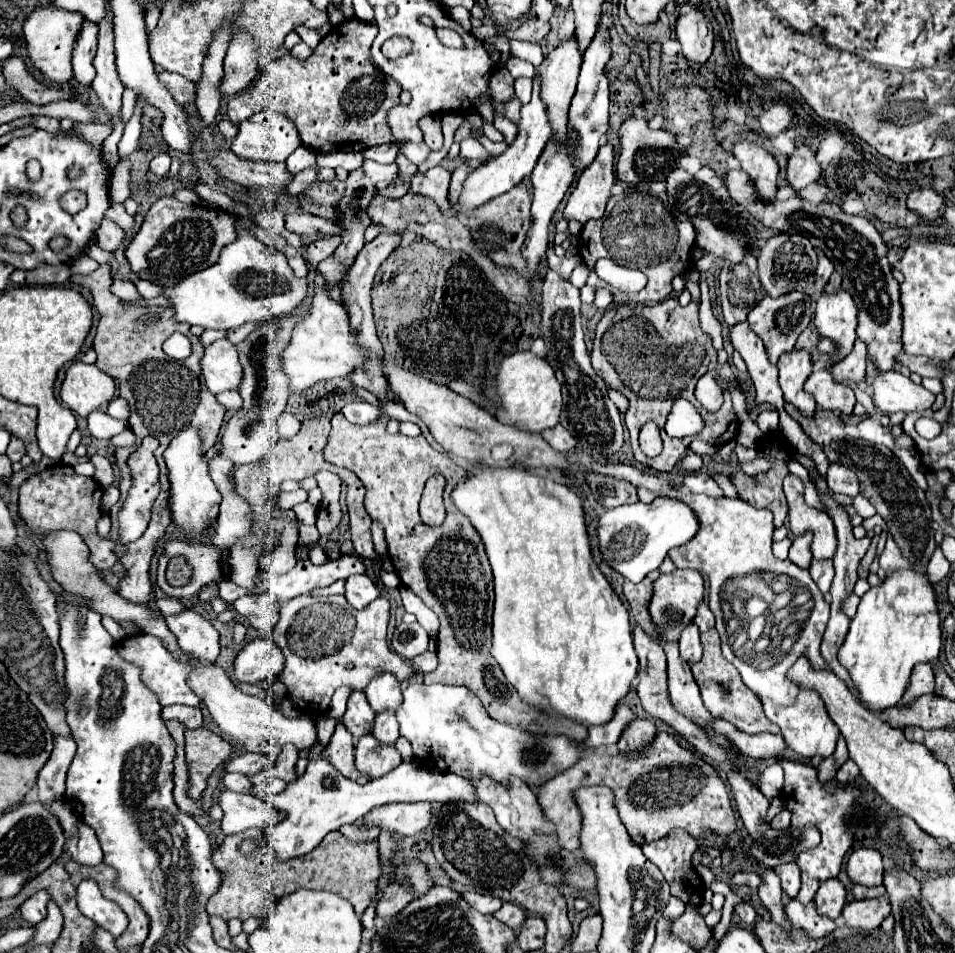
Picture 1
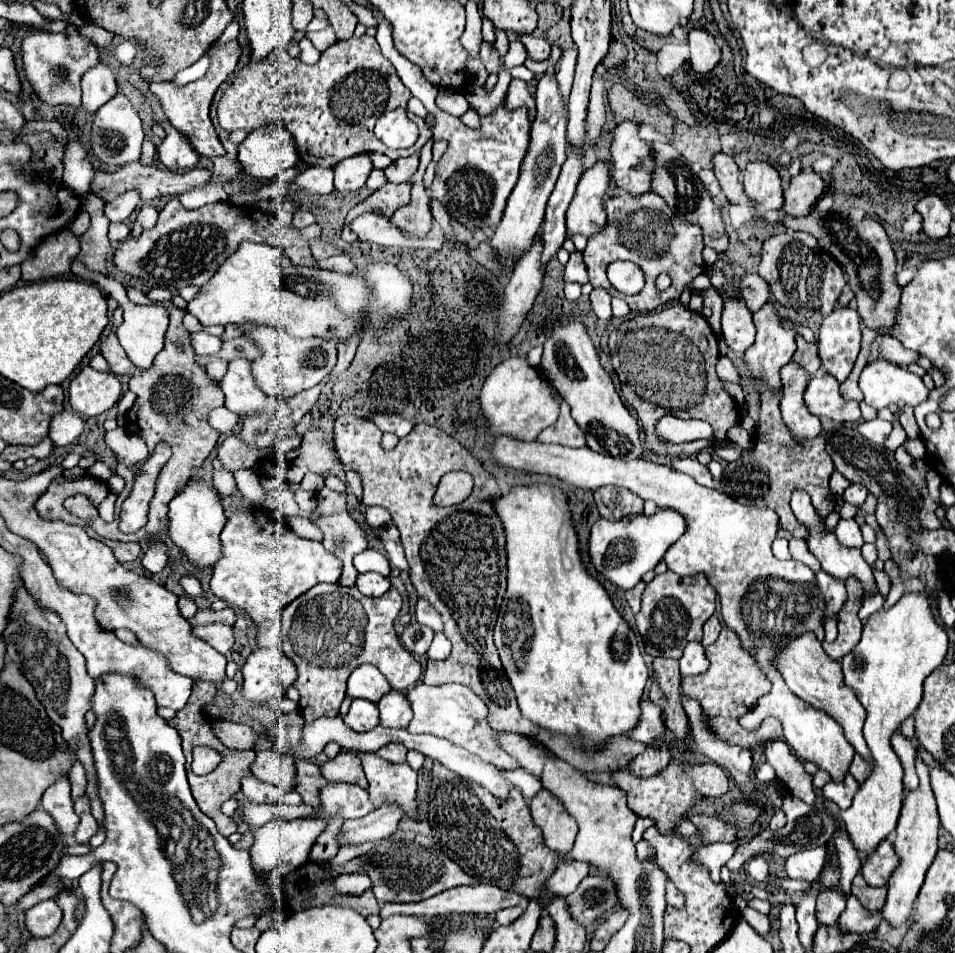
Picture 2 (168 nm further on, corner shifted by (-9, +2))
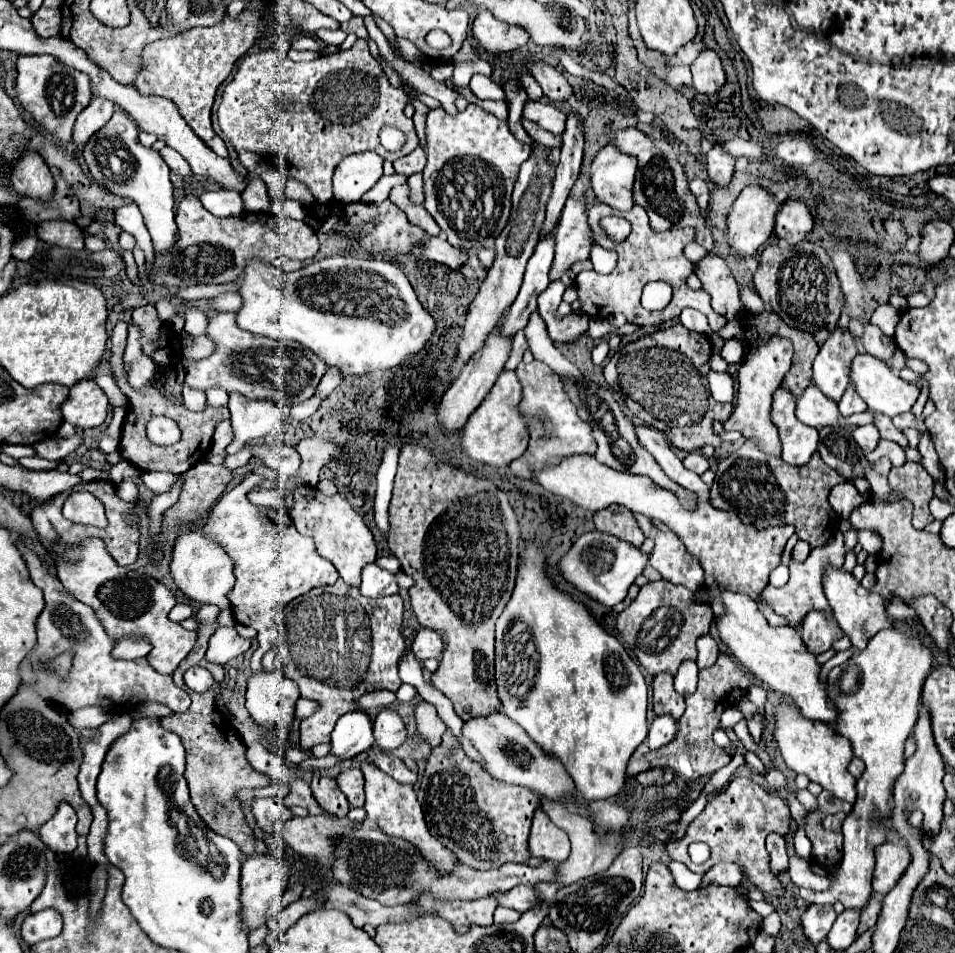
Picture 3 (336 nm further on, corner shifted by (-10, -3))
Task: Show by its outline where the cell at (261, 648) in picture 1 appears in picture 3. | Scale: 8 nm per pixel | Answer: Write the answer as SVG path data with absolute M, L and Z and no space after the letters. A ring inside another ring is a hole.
M256 671L252 673L252 677L248 679L248 687L246 687L246 709L250 713L250 717L266 729L274 729L284 725L286 721L290 721L294 717L294 703L300 697L298 693L298 685L292 679L286 679L282 671Z

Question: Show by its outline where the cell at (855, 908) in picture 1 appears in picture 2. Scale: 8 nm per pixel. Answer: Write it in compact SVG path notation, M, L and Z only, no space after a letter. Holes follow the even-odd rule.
M849 896L847 898L847 908L843 910L843 914L839 916L839 930L841 934L871 934L881 922L881 912L877 914L869 914L869 910L865 910L861 906L861 902L857 902L857 898Z

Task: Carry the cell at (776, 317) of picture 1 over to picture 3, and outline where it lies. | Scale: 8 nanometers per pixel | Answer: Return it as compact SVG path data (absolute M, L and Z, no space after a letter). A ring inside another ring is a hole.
M746 329L744 331L744 341L750 345L750 351L746 359L740 365L738 371L738 401L734 405L734 411L730 419L724 421L726 431L740 431L746 439L754 439L758 447L766 453L780 455L780 439L778 439L778 429L774 423L770 423L770 407L772 407L772 393L780 387L786 371L790 369L790 359L792 359L792 343L790 339L784 337L770 337L762 339L758 331Z

